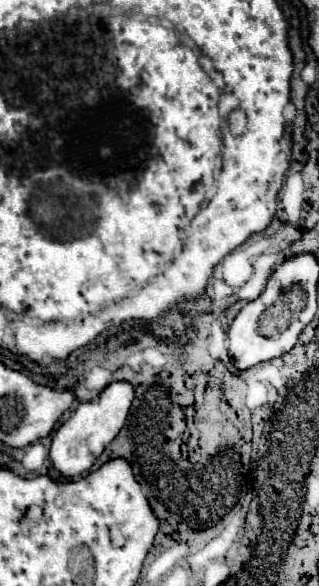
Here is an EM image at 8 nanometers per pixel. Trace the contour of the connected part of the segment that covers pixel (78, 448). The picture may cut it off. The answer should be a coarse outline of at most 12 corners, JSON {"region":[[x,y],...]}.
{"region":[[112,382],[52,438],[52,468],[88,472],[124,426],[134,388]]}

